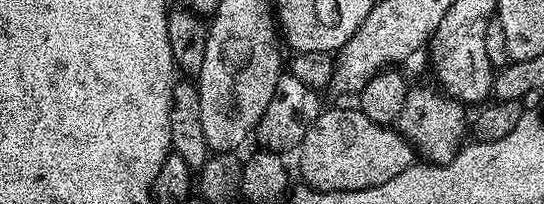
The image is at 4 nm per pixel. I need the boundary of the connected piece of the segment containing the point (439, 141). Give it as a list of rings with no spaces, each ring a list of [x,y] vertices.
[[[431,84],[420,85],[409,88],[406,95],[406,103],[402,103],[402,115],[395,121],[395,128],[404,136],[409,145],[417,154],[420,153],[425,157],[425,162],[431,163],[436,167],[443,167],[450,159],[454,159],[456,154],[460,152],[462,146],[465,144],[464,132],[469,132],[470,117],[464,114],[465,106],[457,101],[455,97],[448,96],[447,93],[441,91],[439,88],[433,87]]]

